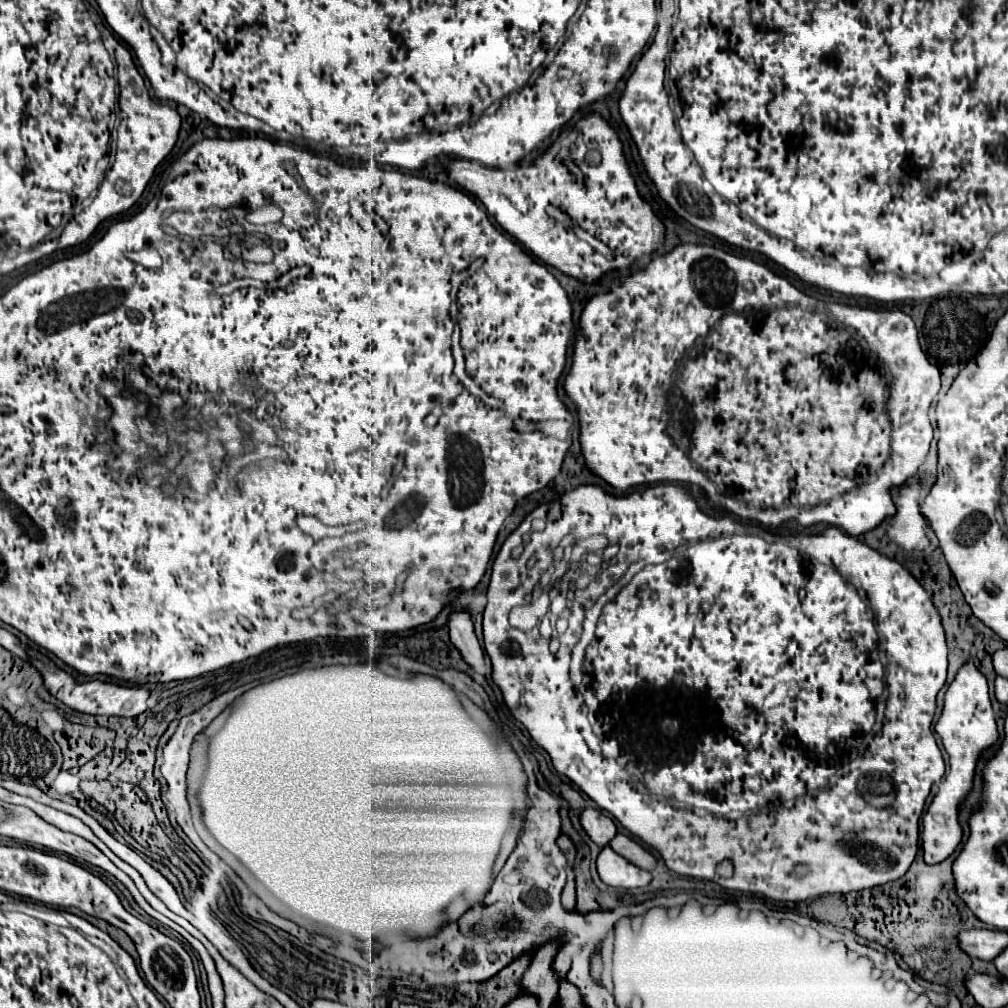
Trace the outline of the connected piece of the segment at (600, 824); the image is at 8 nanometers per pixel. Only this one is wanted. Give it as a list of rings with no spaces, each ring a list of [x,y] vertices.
[[[585,808],[579,816],[579,822],[581,822],[583,830],[587,832],[587,836],[597,846],[607,846],[609,840],[617,834],[617,828],[615,828],[613,820],[597,808]]]

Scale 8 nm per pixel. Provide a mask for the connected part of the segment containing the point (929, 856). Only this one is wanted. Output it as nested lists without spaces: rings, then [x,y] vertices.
[[[965,662],[951,686],[947,688],[943,696],[943,712],[941,718],[935,724],[935,732],[941,736],[941,742],[949,754],[949,774],[939,784],[939,790],[935,798],[931,800],[925,816],[923,816],[923,854],[927,864],[939,864],[945,858],[949,858],[955,848],[959,846],[961,838],[961,826],[957,820],[957,806],[959,802],[971,792],[973,776],[975,776],[975,764],[985,748],[997,742],[999,732],[989,700],[987,690],[987,678],[979,672],[975,662]]]

